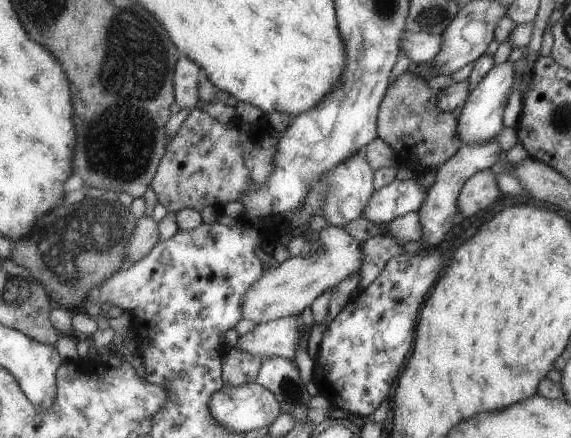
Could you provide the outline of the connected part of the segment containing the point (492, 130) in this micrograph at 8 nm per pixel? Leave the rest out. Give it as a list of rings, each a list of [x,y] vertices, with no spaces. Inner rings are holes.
[[[510,60],[494,65],[482,82],[470,92],[466,102],[462,104],[463,111],[458,117],[458,126],[456,126],[456,132],[463,144],[484,144],[488,140],[494,140],[501,133],[504,128],[504,110],[516,84],[514,68],[516,68],[516,62],[510,62]]]

